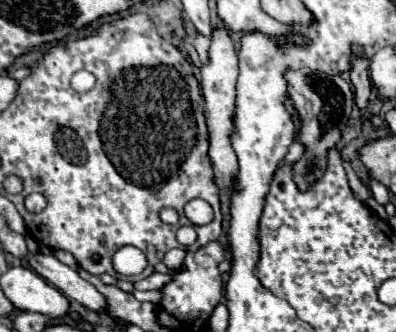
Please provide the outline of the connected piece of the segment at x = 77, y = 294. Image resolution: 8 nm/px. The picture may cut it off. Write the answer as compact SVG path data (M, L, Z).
M27 254L27 260L31 268L43 276L47 282L51 282L55 288L59 288L67 298L77 300L87 310L93 310L97 314L107 314L107 300L101 292L95 290L87 280L83 280L73 268L61 264L55 256Z

